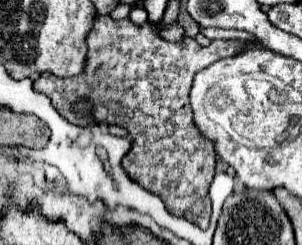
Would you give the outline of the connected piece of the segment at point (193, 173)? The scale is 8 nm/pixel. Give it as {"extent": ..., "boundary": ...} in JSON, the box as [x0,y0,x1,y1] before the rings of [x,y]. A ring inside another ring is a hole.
{"extent":[33,16,247,228],"boundary":[[[97,16],[87,36],[87,46],[89,52],[81,74],[63,80],[53,74],[41,74],[33,84],[35,92],[49,96],[55,110],[77,126],[107,122],[125,128],[133,138],[133,146],[121,162],[129,178],[157,194],[175,216],[207,228],[215,150],[213,142],[193,124],[189,90],[199,70],[237,54],[247,44],[213,40],[207,48],[201,48],[193,38],[185,38],[185,44],[165,44],[149,24],[139,28],[129,18],[113,20],[111,16]]]}

